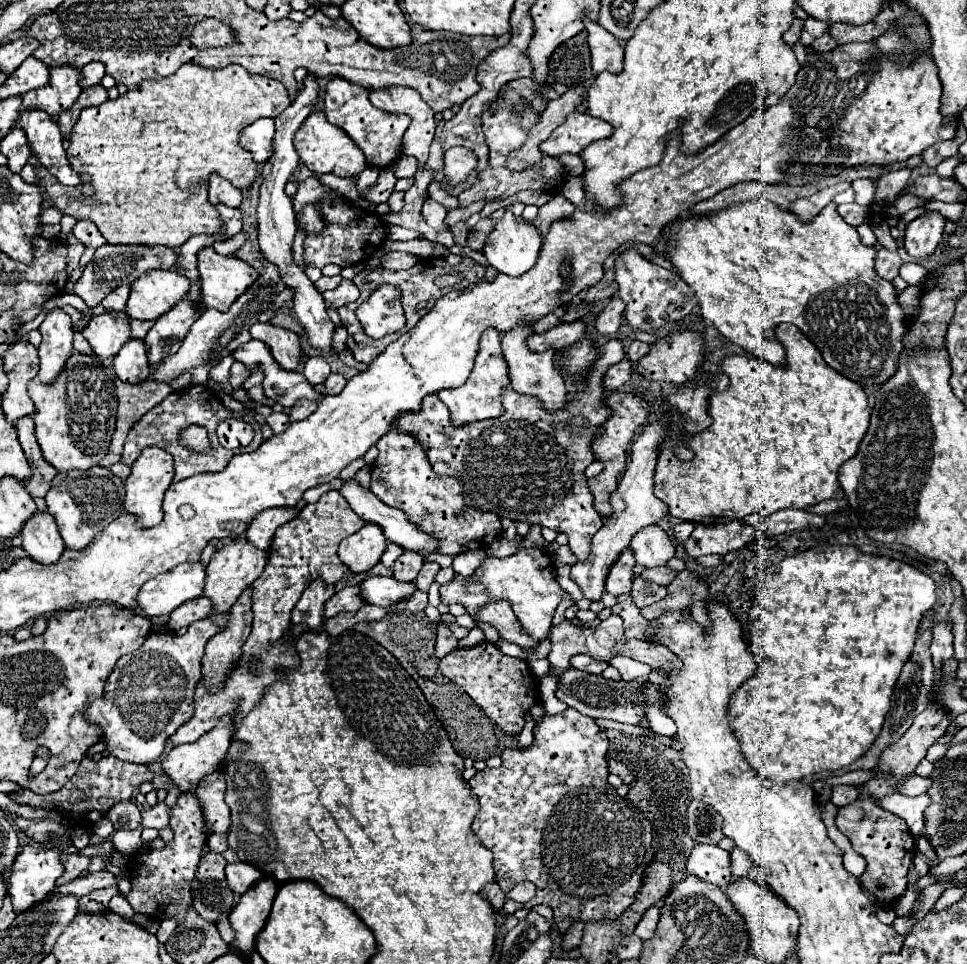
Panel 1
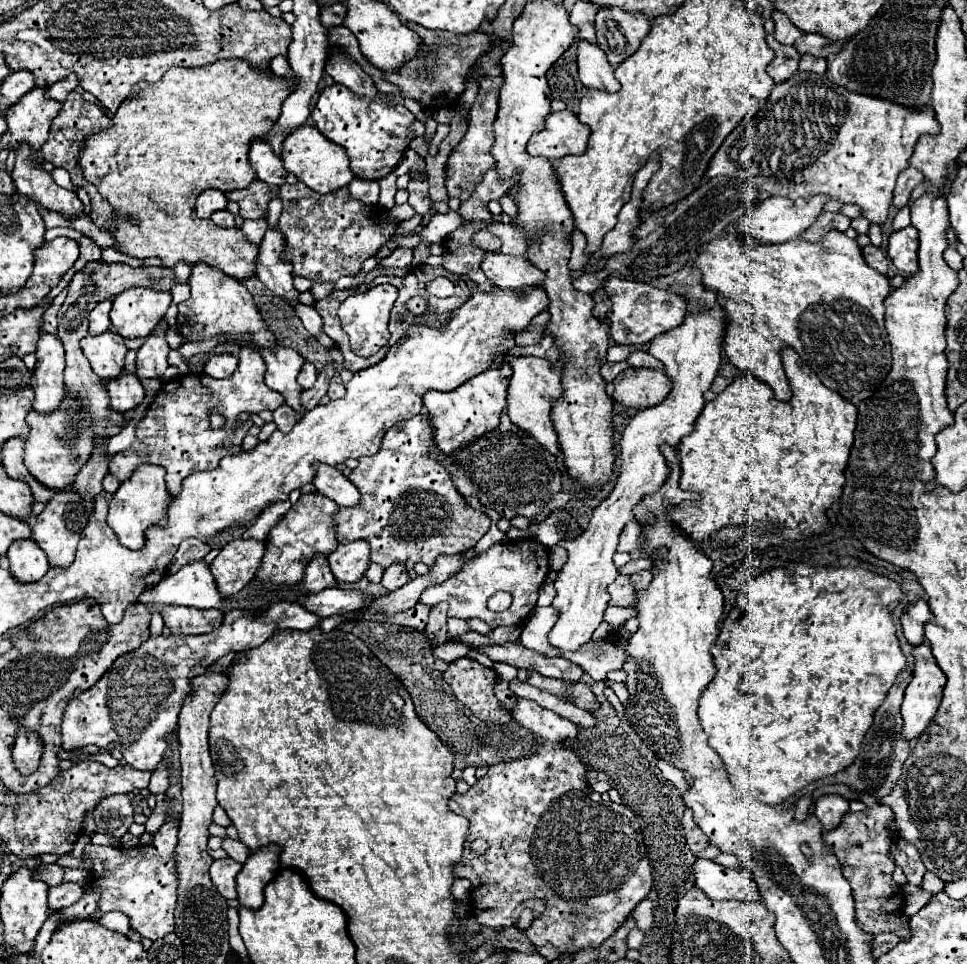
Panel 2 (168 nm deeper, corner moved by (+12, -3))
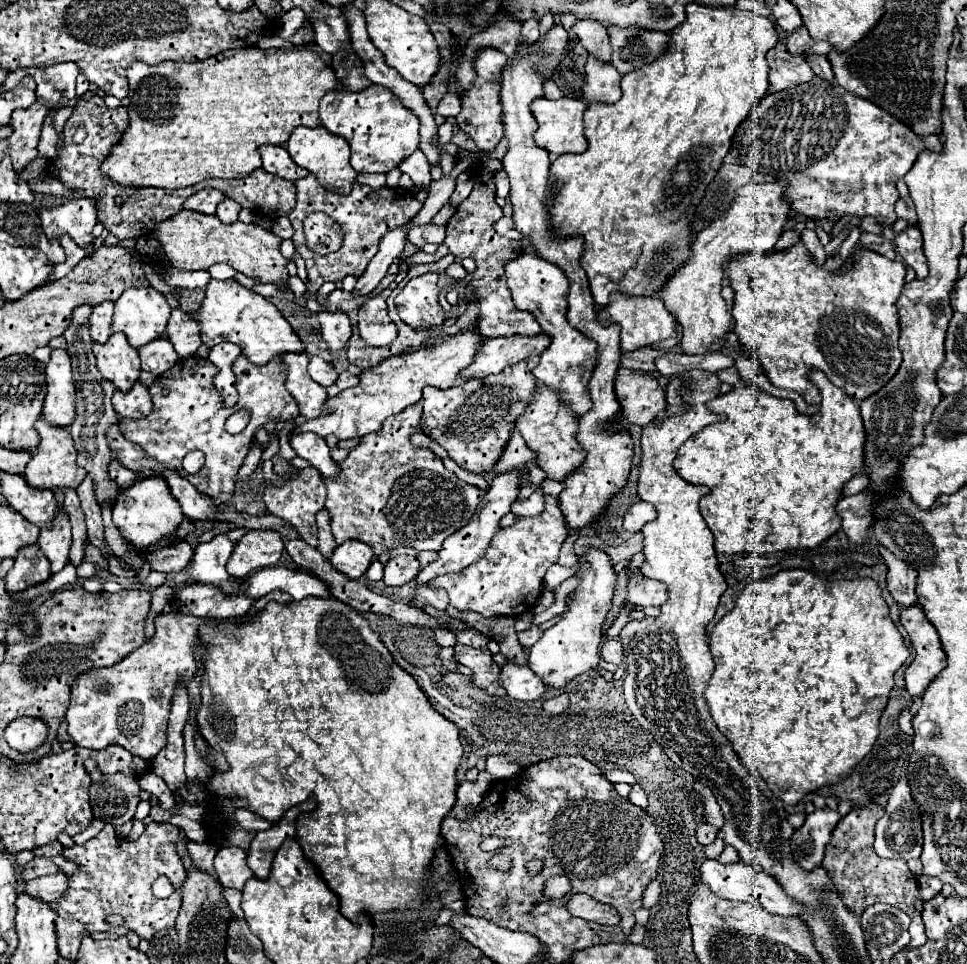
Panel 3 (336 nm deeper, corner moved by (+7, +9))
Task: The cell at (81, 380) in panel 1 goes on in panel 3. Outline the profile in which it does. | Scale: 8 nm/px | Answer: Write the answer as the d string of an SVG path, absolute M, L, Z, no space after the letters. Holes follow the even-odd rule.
M39 419L39 423L35 423L35 429L41 435L41 443L35 449L35 453L27 465L27 471L23 475L25 481L35 489L55 489L55 487L77 489L87 473L83 467L79 467L75 463L77 453L75 453L69 429L55 429L55 425L47 425L47 421L43 421L43 419Z

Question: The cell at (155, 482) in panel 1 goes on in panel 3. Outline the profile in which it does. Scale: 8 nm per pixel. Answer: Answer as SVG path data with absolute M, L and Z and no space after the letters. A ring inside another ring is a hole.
M149 477L137 481L133 487L123 489L119 493L119 501L113 507L113 523L121 531L121 535L137 549L149 549L155 545L163 545L165 539L175 537L179 525L183 523L183 511L179 501L169 493L169 487L163 477Z

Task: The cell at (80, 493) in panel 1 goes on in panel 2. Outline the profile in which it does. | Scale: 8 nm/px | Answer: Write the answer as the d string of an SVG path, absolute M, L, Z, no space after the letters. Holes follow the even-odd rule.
M66 487L62 491L56 491L54 497L46 503L46 509L36 517L36 523L32 527L32 539L44 549L50 565L66 567L74 561L82 529L94 515L94 503L96 503L94 497L84 497L72 487Z

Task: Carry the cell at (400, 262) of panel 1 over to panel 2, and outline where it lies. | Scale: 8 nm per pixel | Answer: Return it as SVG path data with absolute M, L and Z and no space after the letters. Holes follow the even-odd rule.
M394 249L388 257L384 257L382 261L380 261L380 265L382 267L398 267L398 269L402 269L402 267L410 267L412 265L412 249Z

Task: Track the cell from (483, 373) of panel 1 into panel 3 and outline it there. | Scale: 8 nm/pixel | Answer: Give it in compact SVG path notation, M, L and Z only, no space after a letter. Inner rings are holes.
M525 361L507 367L497 375L463 381L457 387L427 387L423 389L423 417L419 425L423 433L437 441L461 469L483 475L491 471L503 455L515 421L525 413L533 399L533 391L535 377Z

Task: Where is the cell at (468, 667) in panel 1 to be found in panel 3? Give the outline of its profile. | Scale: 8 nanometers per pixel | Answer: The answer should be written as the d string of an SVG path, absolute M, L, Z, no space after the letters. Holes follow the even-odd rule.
M457 643L455 645L455 657L461 665L469 667L473 671L473 683L491 695L505 695L505 689L499 683L499 665L493 661L491 653L487 647L475 649Z

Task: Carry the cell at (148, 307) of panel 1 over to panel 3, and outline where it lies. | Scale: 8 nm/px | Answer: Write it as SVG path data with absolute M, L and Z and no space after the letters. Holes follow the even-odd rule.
M141 287L141 289L127 289L117 301L115 301L115 315L111 321L111 333L123 333L131 347L139 349L155 339L161 337L161 333L167 327L167 321L171 317L171 307L167 299L153 287Z

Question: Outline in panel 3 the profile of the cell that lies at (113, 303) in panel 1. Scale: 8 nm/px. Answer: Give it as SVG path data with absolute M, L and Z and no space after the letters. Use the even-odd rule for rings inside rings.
M105 301L99 309L93 309L89 317L89 331L95 343L107 343L111 335L111 317L113 317L113 303Z

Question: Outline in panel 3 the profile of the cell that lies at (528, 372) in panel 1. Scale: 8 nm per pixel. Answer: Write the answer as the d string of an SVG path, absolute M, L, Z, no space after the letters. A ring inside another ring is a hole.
M537 381L533 401L527 407L527 413L519 417L515 427L523 435L527 447L537 455L537 465L545 471L545 475L555 481L565 481L565 477L569 477L571 473L575 473L575 469L583 465L585 453L583 447L577 443L577 419L557 399L559 397L555 397L551 389L547 389L547 385Z

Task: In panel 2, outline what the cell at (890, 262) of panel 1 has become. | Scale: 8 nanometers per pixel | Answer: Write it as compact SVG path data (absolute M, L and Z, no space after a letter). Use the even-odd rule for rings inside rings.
M866 245L866 247L862 249L862 253L864 253L866 263L868 263L872 269L876 269L876 271L880 271L880 273L886 273L886 271L888 271L888 257L886 257L878 247Z

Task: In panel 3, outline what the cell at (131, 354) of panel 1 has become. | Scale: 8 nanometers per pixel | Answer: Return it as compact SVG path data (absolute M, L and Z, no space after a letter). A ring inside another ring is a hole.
M137 381L131 393L115 393L113 409L121 419L145 419L153 409L147 387Z

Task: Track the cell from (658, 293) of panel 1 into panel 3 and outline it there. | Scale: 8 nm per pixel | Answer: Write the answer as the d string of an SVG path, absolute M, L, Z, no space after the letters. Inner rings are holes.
M615 293L611 295L609 307L597 309L597 321L601 321L601 325L617 323L621 327L621 349L623 351L637 351L653 343L665 341L669 337L675 337L675 317L665 309L661 299L627 297L625 293Z

